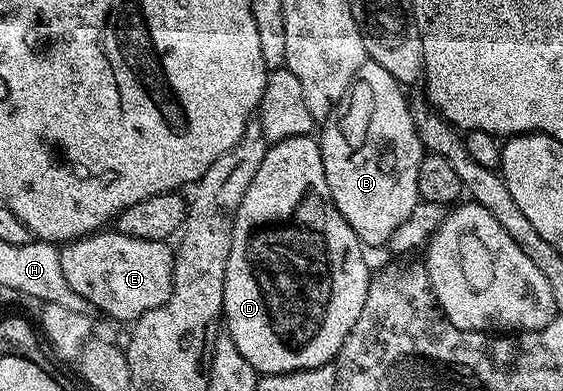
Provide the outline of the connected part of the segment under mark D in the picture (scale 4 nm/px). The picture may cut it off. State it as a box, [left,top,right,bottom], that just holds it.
[223,134,371,375]

